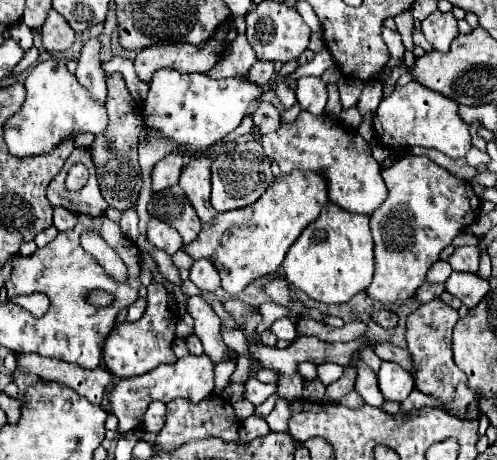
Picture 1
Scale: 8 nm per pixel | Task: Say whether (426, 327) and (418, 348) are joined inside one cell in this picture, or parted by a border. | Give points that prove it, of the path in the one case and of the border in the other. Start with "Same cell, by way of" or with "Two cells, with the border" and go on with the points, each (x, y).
Same cell, by way of (413, 335)

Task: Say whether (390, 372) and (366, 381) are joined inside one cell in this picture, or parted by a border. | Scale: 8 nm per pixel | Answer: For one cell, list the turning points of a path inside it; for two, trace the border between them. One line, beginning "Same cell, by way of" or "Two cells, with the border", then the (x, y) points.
Two cells, with the border (376, 374), (378, 378), (379, 390), (381, 391), (381, 394), (383, 395), (383, 398), (385, 398), (386, 401)

